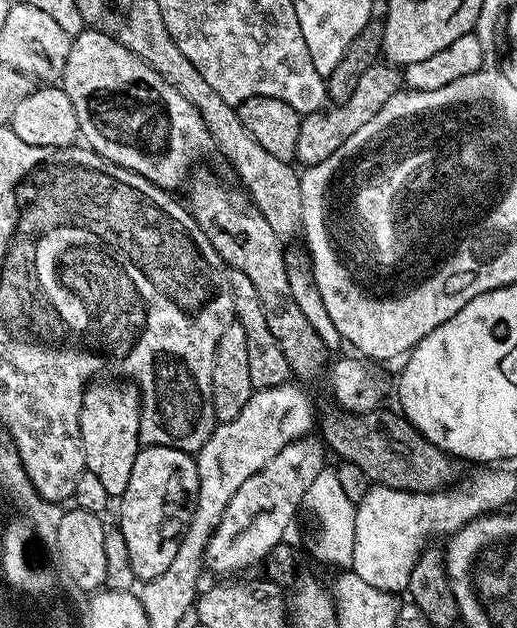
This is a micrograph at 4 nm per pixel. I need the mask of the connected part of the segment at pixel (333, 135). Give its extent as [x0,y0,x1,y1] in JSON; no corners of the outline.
[296,61,401,167]

